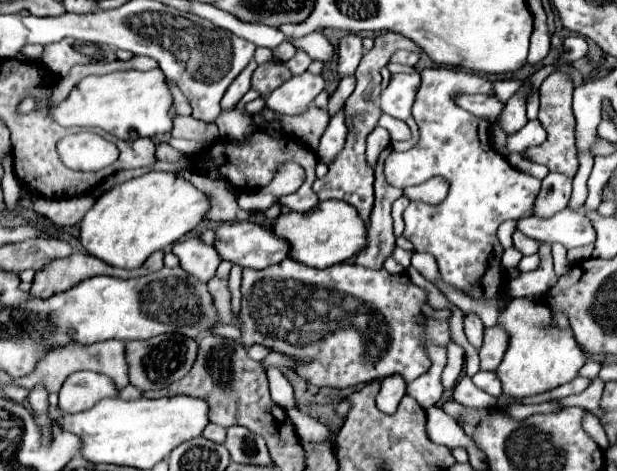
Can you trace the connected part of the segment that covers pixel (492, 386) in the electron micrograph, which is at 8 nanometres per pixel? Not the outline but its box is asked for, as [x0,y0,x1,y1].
[471,371,501,397]

